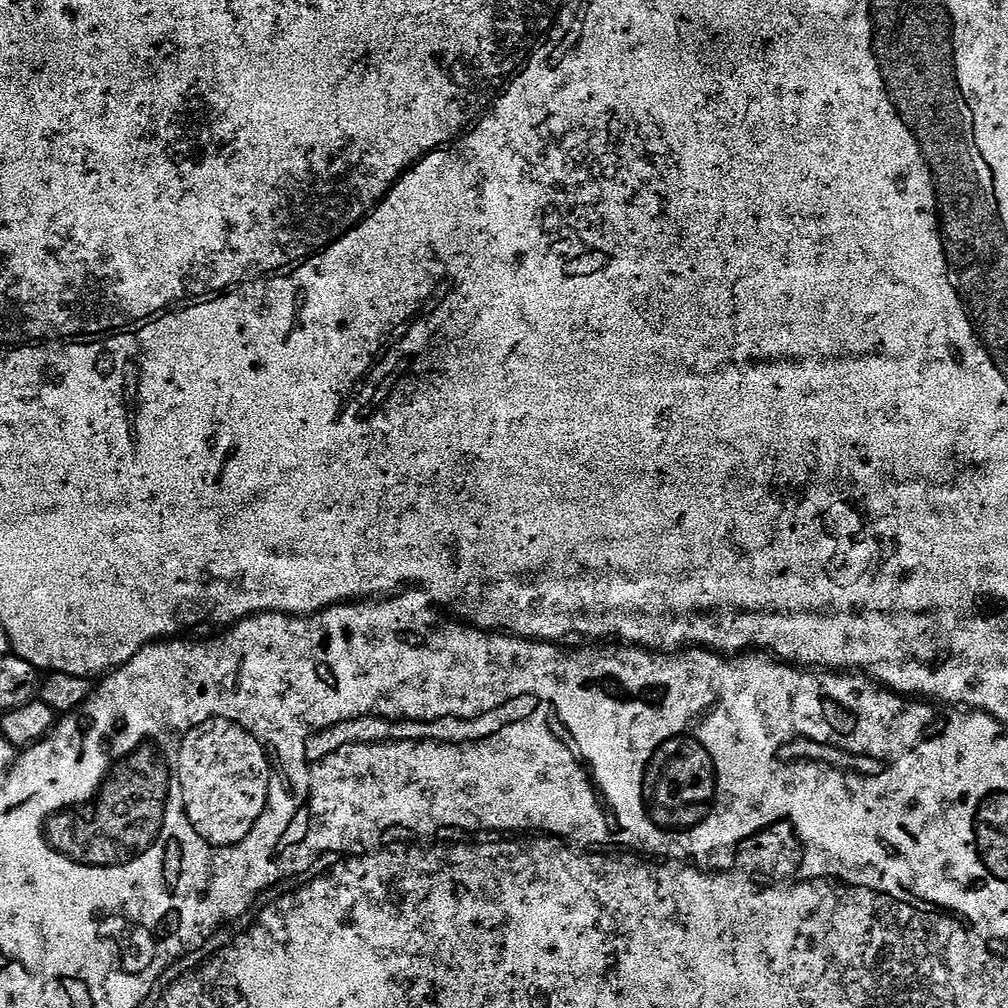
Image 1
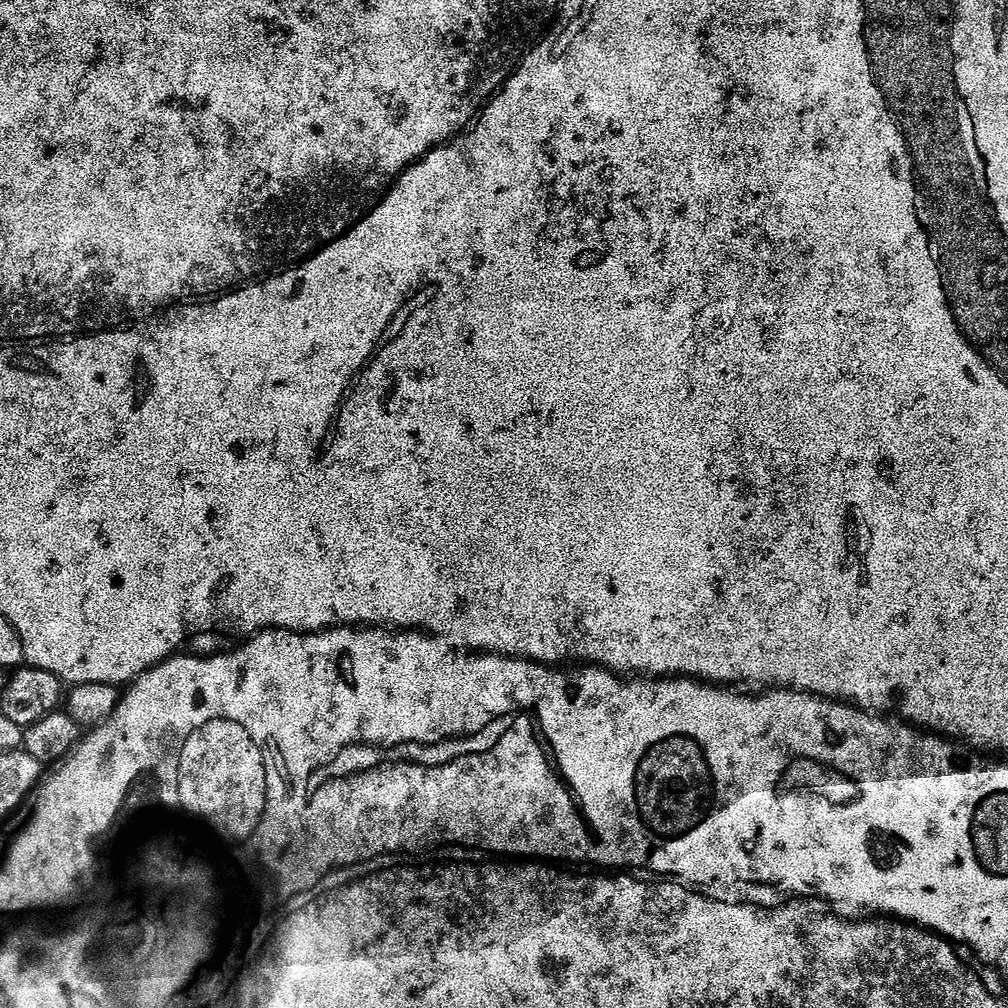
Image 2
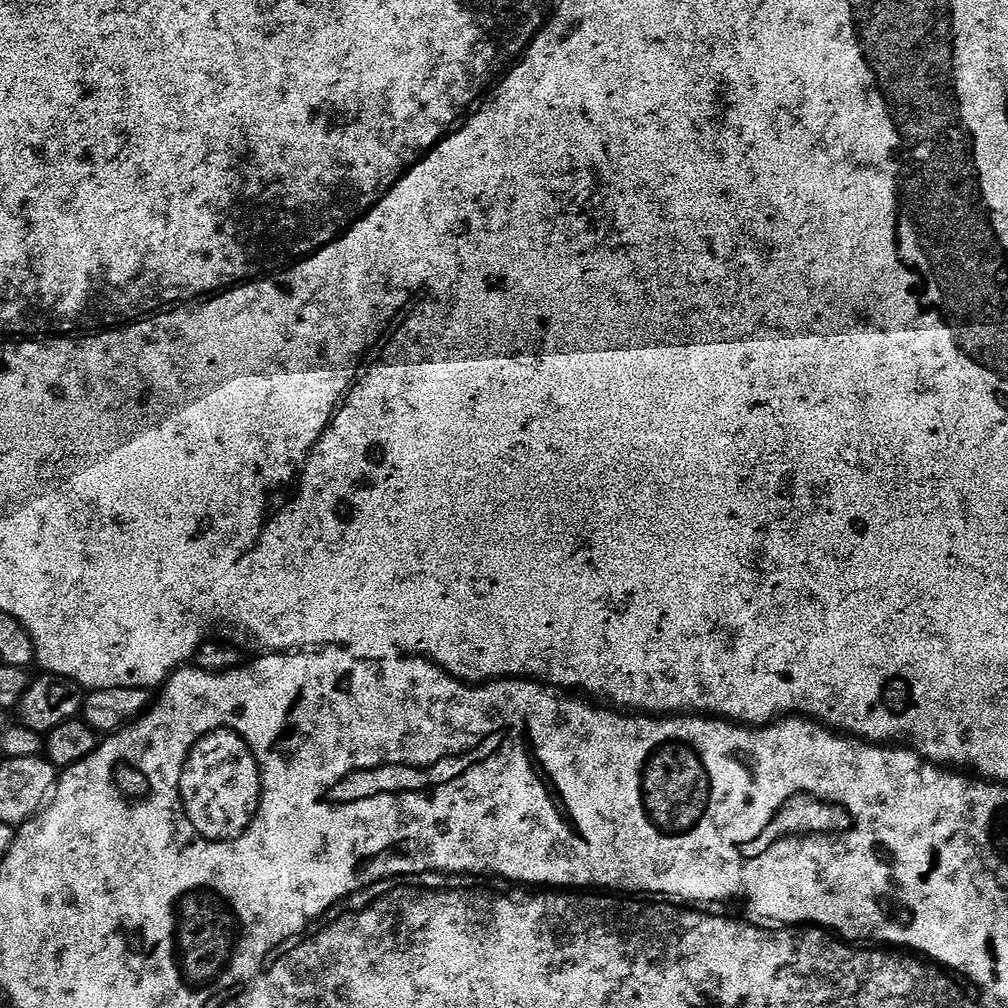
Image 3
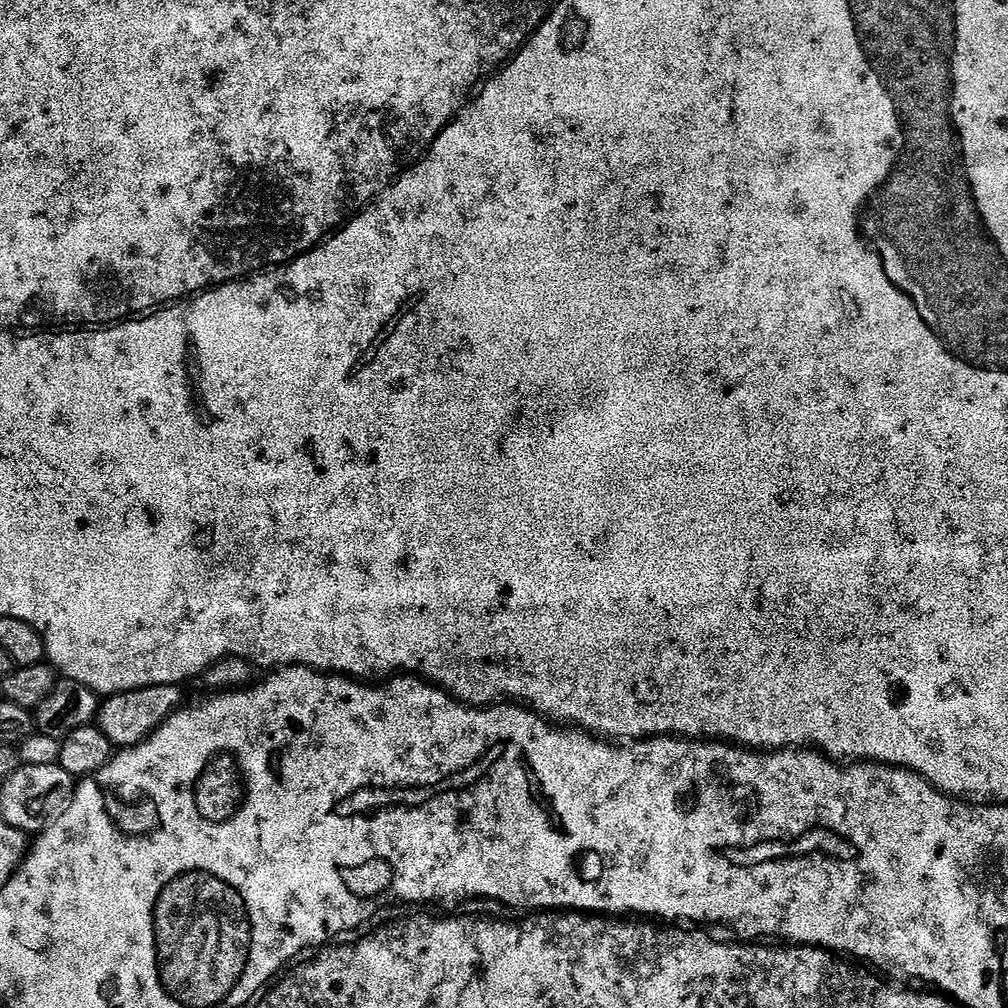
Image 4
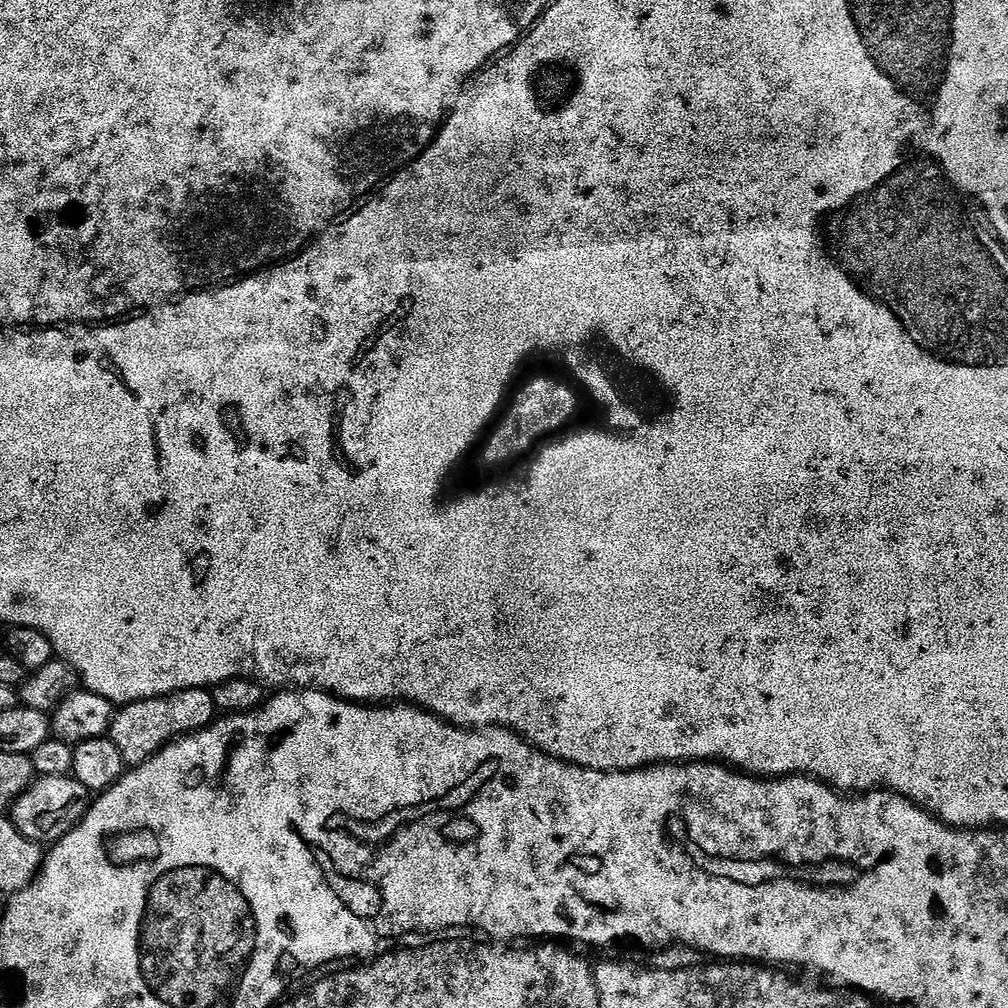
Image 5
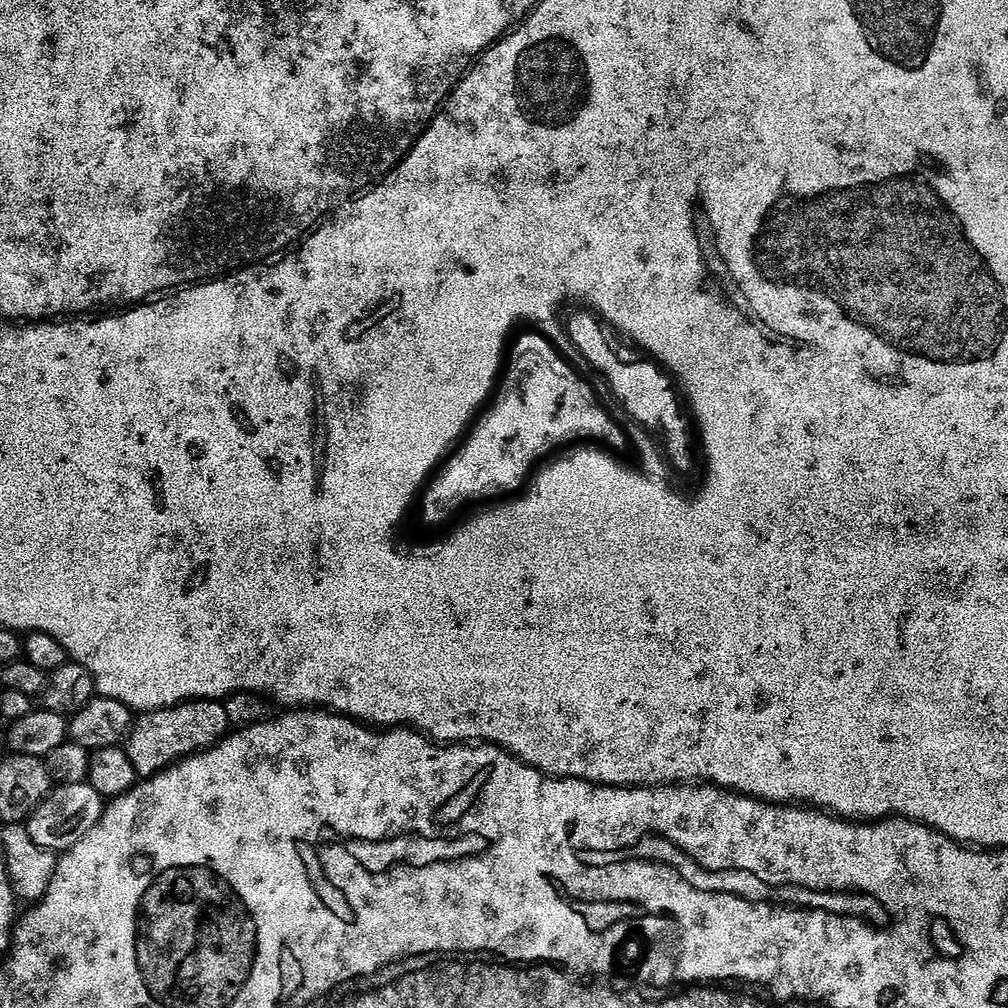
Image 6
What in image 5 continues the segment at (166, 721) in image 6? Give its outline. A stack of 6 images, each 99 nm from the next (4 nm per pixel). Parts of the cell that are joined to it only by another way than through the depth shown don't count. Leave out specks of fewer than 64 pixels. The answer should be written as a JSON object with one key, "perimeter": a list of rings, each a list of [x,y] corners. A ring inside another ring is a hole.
{"perimeter":[[[187,688],[185,692],[172,692],[169,696],[117,707],[112,718],[110,738],[114,746],[118,746],[118,754],[122,754],[125,765],[135,766],[144,764],[151,756],[157,756],[173,740],[210,727],[217,716],[215,698],[209,689]]]}

